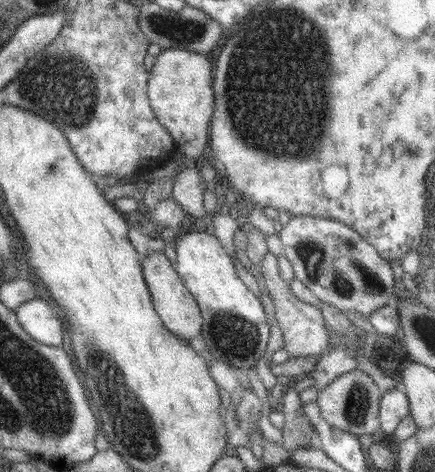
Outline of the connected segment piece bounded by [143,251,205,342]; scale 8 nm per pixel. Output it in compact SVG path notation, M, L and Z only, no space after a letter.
M153 252L143 260L143 273L146 277L157 313L163 319L166 328L182 340L192 341L196 336L202 335L203 322L202 310L198 301L193 297L189 288L185 285L173 262L163 252Z

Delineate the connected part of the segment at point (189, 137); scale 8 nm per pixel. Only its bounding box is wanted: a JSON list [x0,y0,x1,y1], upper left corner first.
[150,49,215,162]

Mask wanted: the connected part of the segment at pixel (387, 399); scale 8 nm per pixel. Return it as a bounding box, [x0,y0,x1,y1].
[380,384,410,436]

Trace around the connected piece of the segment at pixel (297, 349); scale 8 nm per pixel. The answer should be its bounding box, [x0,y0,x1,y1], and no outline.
[259,253,331,357]

